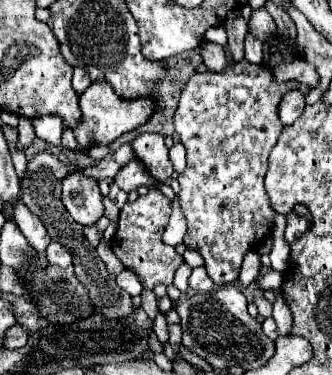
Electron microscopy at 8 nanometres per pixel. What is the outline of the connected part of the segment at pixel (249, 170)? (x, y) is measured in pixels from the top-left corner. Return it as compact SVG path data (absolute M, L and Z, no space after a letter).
M241 60L227 66L227 72L193 74L181 92L173 124L183 146L187 148L187 168L177 178L181 184L179 200L187 220L187 236L183 242L201 252L205 268L215 286L233 284L239 276L245 254L259 248L273 232L273 220L277 212L271 206L263 178L267 172L269 152L283 132L283 124L279 120L279 102L297 86L297 80L275 80L273 72L263 64Z

